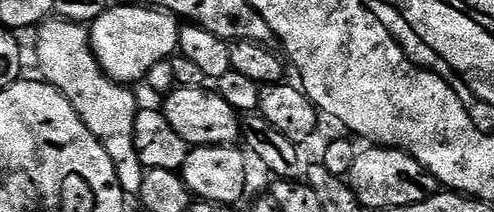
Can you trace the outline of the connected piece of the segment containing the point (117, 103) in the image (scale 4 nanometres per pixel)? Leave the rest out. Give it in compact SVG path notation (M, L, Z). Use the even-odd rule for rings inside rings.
M51 17L38 28L37 34L39 40L35 43L35 55L39 58L38 74L71 102L73 109L77 109L77 117L85 121L85 129L89 129L89 133L101 141L105 153L109 153L113 161L113 169L117 169L117 181L124 196L138 196L145 168L137 157L133 141L133 125L141 110L141 104L131 92L134 90L122 83L115 83L99 67L86 26L72 23L69 19Z

